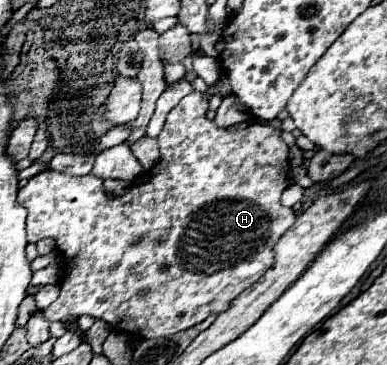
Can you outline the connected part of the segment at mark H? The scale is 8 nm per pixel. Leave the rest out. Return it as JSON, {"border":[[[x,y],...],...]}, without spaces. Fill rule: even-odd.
{"border":[[[191,92],[189,96],[185,96],[167,116],[167,122],[163,126],[163,130],[159,132],[157,140],[161,146],[161,154],[163,158],[145,174],[143,180],[133,182],[127,192],[123,196],[111,196],[105,192],[103,188],[103,180],[97,178],[95,174],[85,174],[85,176],[69,176],[69,174],[61,174],[61,172],[53,172],[47,170],[43,174],[37,174],[35,178],[31,178],[21,190],[19,190],[19,204],[23,204],[29,212],[27,216],[27,240],[29,242],[39,242],[43,238],[53,238],[57,242],[57,250],[63,252],[64,260],[71,260],[67,264],[67,270],[59,282],[59,298],[41,310],[41,314],[49,320],[49,322],[57,322],[57,320],[65,320],[69,316],[93,316],[99,320],[105,320],[111,326],[117,326],[123,320],[127,320],[127,324],[133,324],[135,330],[139,332],[141,338],[163,338],[163,336],[173,336],[177,332],[183,332],[199,322],[203,322],[209,314],[221,314],[225,312],[231,302],[251,284],[255,284],[265,270],[273,264],[273,248],[277,244],[277,240],[295,224],[295,210],[293,208],[285,208],[281,204],[281,194],[283,190],[291,184],[289,180],[289,146],[281,140],[279,130],[275,130],[269,124],[251,124],[247,128],[239,128],[239,130],[225,130],[215,126],[213,120],[207,120],[207,110],[209,110],[209,94],[203,92]]]}

